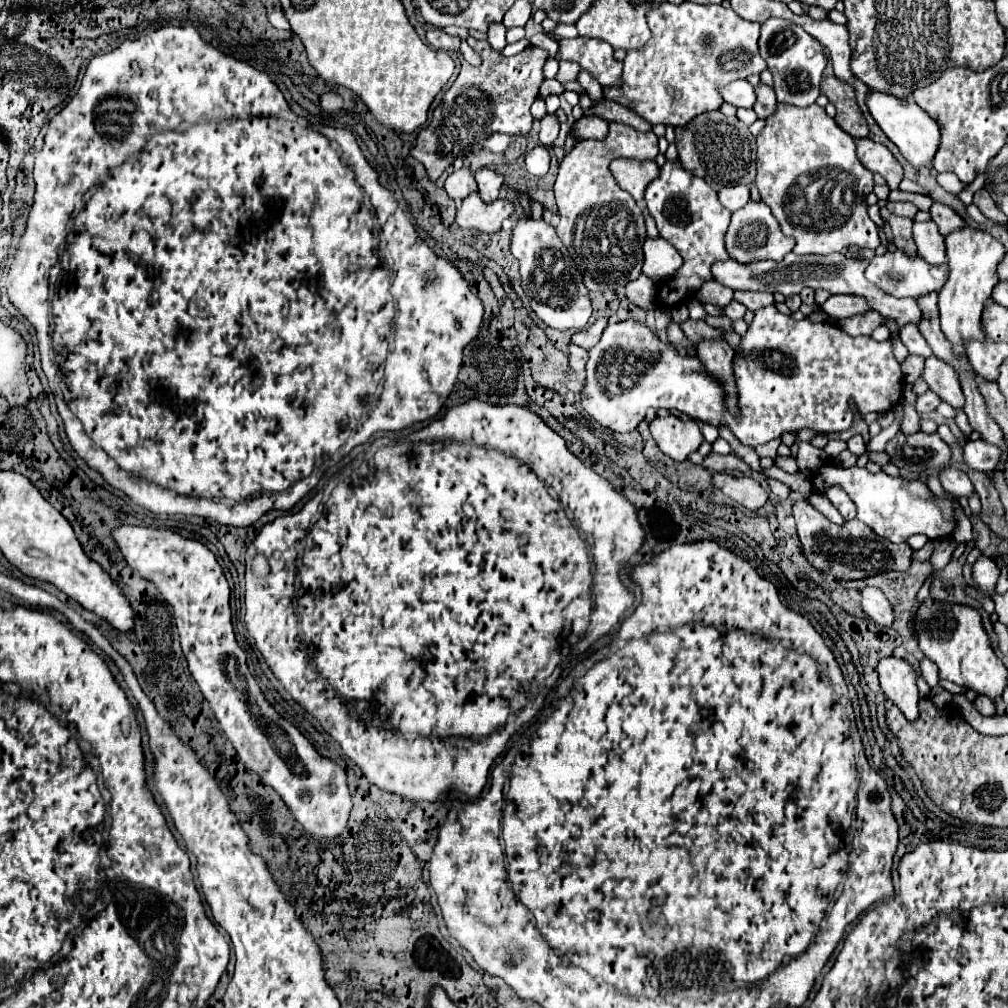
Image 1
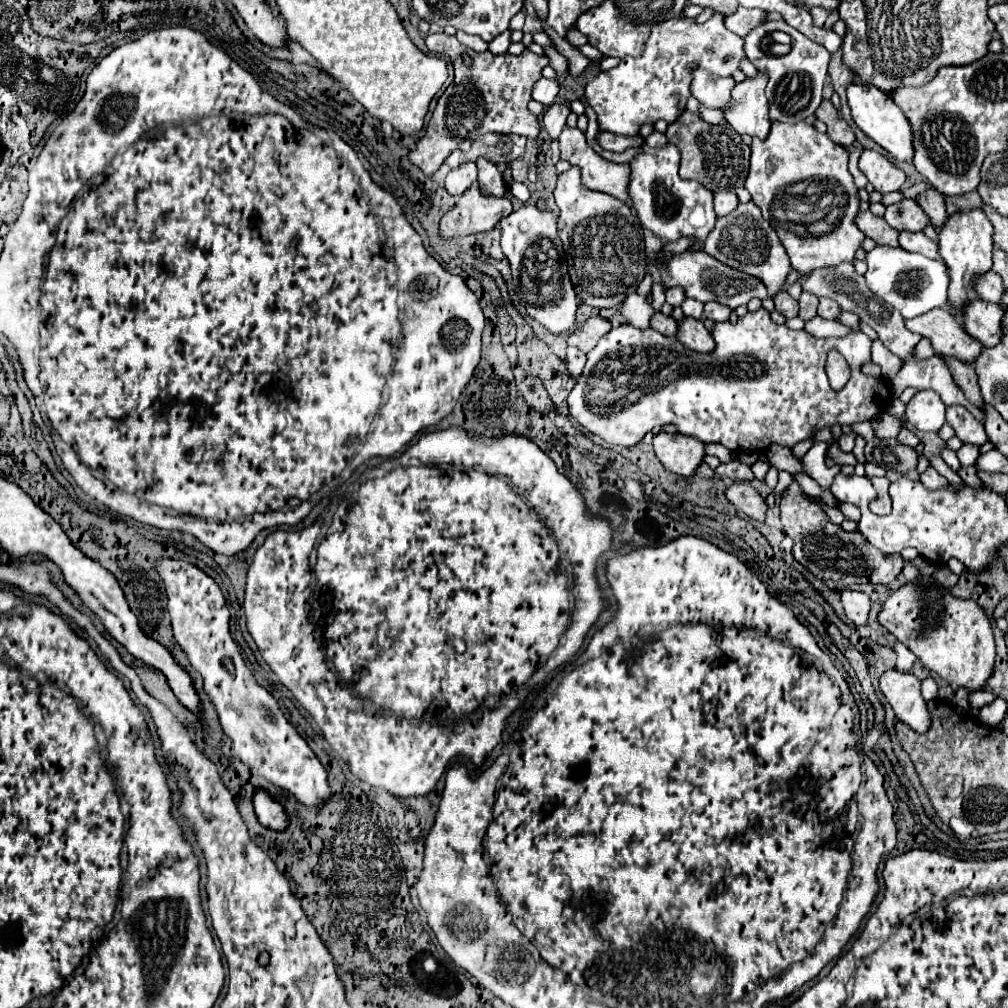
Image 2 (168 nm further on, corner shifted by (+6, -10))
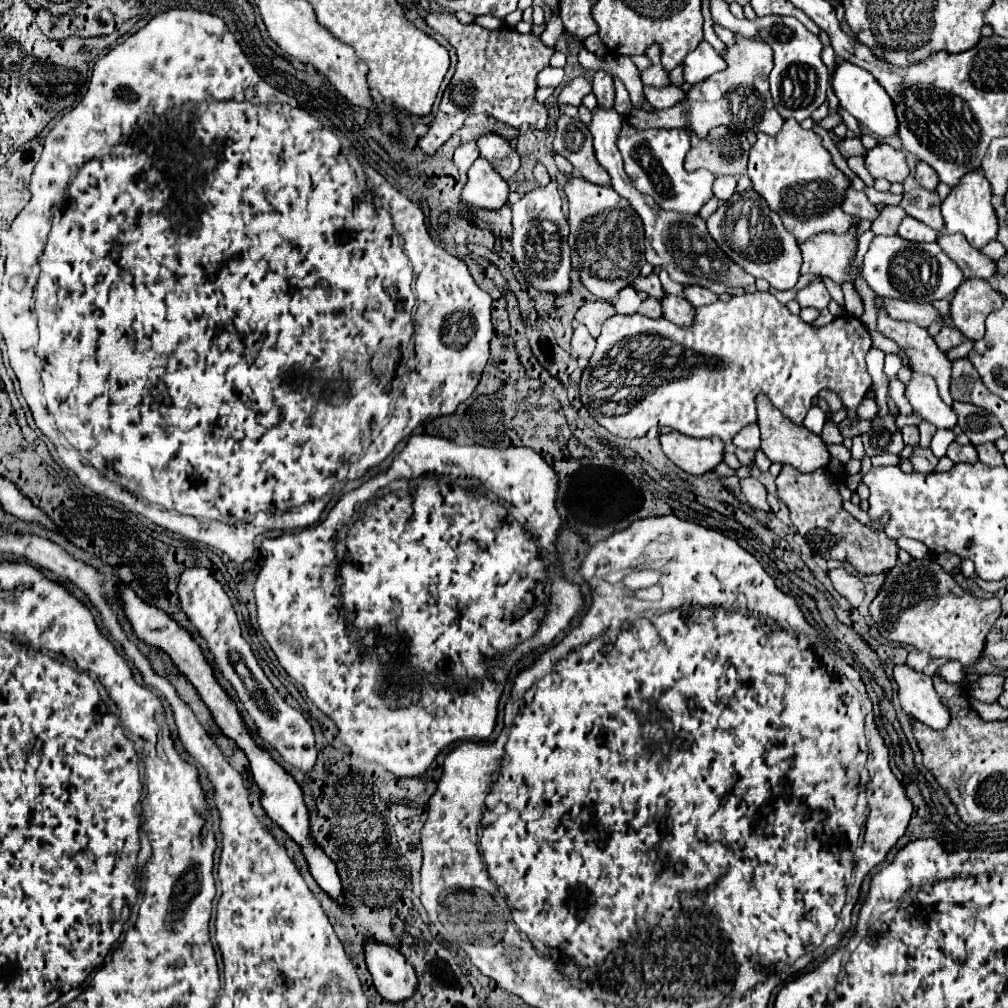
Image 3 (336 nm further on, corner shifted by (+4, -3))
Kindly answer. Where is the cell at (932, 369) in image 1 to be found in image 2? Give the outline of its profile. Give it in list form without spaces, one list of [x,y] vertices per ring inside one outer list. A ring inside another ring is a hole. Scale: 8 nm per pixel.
[[[960,405],[946,407],[946,421],[948,421],[948,425],[954,427],[956,437],[962,443],[982,447],[988,441],[984,425],[966,407],[960,407]]]

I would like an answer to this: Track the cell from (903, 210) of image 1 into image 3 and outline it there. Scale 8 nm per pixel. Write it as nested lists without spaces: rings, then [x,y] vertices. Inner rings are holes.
[[[916,188],[916,190],[904,192],[900,208],[908,216],[928,224],[934,230],[942,230],[944,228],[944,220],[940,216],[940,198],[938,198],[936,192],[928,192],[924,188]]]

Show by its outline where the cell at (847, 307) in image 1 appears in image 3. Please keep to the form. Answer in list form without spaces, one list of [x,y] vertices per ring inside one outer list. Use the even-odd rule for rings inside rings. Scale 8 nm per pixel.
[[[816,280],[816,282],[812,282],[810,286],[798,290],[796,300],[798,300],[800,308],[814,307],[822,311],[828,306],[828,302],[830,302],[830,294],[828,294],[826,286]]]

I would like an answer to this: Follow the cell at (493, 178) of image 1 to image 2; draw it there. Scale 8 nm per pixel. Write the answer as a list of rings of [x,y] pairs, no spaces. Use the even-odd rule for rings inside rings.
[[[478,157],[476,165],[478,165],[480,189],[486,195],[502,197],[506,193],[506,183],[504,183],[504,177],[502,177],[502,169],[498,165],[494,165],[492,161],[488,161],[486,157]]]

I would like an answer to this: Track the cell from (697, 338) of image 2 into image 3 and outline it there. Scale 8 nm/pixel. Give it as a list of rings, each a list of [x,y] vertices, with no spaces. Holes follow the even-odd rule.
[[[668,294],[662,300],[662,310],[664,310],[664,318],[678,324],[678,326],[690,326],[694,322],[694,316],[696,316],[692,304],[682,296]]]

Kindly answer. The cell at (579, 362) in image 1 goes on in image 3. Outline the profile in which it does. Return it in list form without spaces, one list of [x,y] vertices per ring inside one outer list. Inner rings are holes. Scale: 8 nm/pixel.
[[[578,326],[572,334],[572,354],[574,358],[578,360],[578,366],[584,368],[594,352],[594,346],[596,346],[596,340],[586,332],[586,328]]]

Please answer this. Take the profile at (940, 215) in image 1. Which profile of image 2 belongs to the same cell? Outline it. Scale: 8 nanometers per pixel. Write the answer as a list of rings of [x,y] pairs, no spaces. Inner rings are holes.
[[[928,187],[928,189],[922,191],[916,199],[918,199],[920,207],[930,215],[932,225],[934,225],[934,227],[942,227],[944,221],[948,219],[948,213],[946,213],[946,207],[944,207],[944,195],[938,193],[936,189]]]

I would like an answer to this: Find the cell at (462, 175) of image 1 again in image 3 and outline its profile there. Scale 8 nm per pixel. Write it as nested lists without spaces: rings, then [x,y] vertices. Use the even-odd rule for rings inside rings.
[[[466,142],[462,144],[456,152],[454,152],[454,164],[460,172],[462,178],[466,178],[466,172],[470,170],[470,166],[474,164],[474,160],[478,158],[478,148],[476,148],[476,142]]]

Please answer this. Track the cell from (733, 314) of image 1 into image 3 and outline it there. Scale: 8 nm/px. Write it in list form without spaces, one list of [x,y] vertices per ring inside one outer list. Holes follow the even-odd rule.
[[[688,286],[688,288],[684,290],[684,296],[686,296],[686,300],[688,300],[692,306],[696,306],[696,308],[706,306],[706,304],[714,304],[714,302],[718,300],[718,296],[716,296],[714,292],[710,292],[710,290],[702,288],[702,286]]]

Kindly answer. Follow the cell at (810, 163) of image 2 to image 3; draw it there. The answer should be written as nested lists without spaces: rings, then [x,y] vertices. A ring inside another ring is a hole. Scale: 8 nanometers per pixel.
[[[786,120],[774,136],[758,134],[750,150],[748,176],[754,190],[764,196],[768,208],[782,218],[796,242],[806,242],[810,236],[822,232],[846,234],[856,226],[856,218],[842,212],[842,196],[846,196],[846,188],[850,188],[848,176],[834,166],[822,138],[814,130],[804,130],[796,120]]]

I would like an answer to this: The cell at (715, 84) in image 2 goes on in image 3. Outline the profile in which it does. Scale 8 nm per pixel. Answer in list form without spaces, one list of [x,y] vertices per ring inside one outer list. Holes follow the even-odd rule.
[[[700,42],[696,50],[692,50],[684,58],[684,80],[690,84],[698,84],[712,76],[714,72],[726,70],[726,62],[722,56],[714,52],[714,48],[708,42]]]

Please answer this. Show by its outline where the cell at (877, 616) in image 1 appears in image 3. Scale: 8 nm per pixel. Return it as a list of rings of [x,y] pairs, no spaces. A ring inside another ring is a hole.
[[[836,568],[836,570],[830,570],[830,580],[834,584],[834,590],[840,592],[854,608],[858,608],[866,596],[866,590],[864,590],[864,584],[860,582],[858,576],[854,574],[848,574],[844,568]]]

